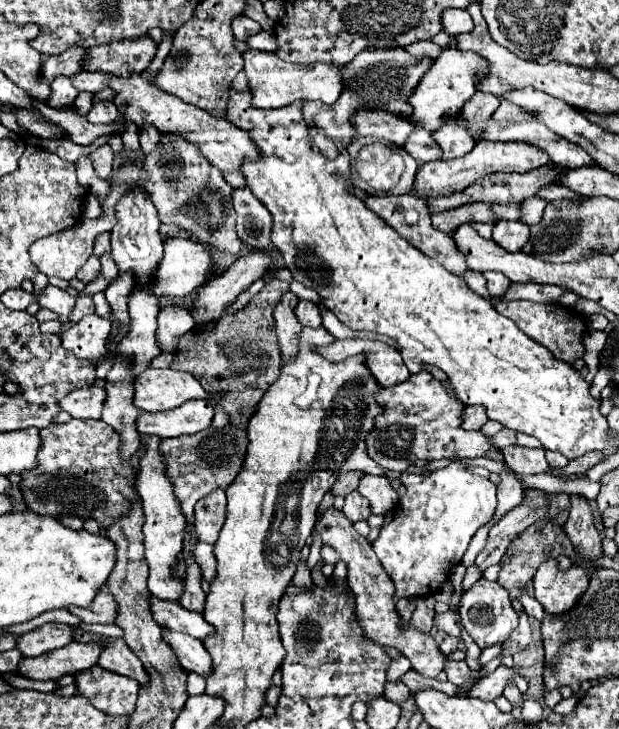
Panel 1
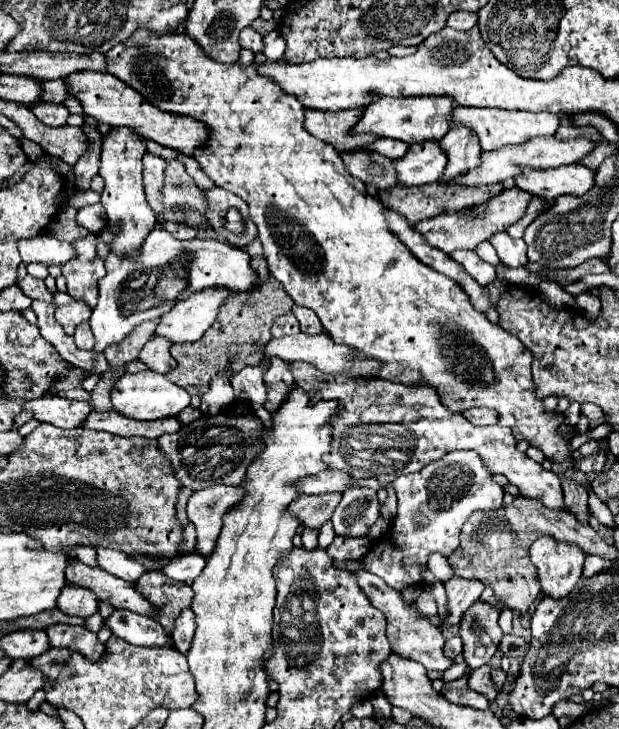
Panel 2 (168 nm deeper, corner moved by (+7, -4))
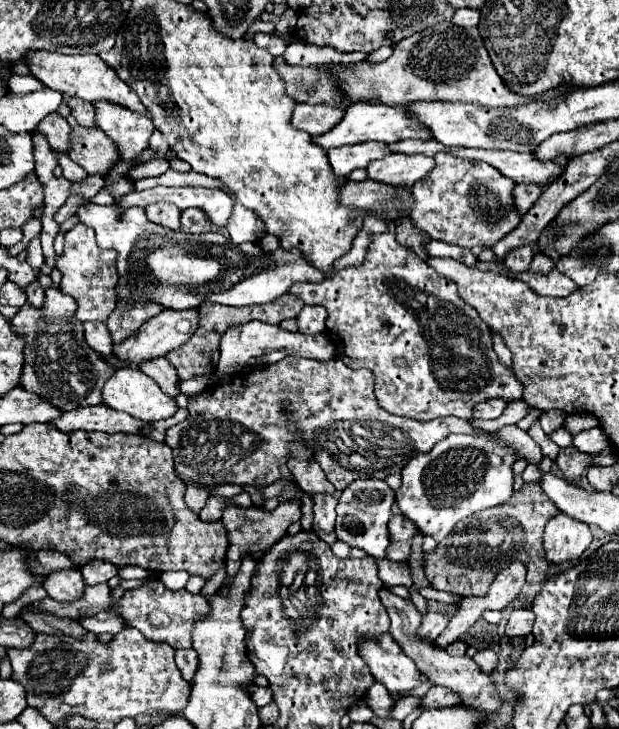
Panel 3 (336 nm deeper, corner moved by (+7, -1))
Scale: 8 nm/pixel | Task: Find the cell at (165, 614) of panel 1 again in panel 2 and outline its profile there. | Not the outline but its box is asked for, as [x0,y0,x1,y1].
[66,559,152,615]

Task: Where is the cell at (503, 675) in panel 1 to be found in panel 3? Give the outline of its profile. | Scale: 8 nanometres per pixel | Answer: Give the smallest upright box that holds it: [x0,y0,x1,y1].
[422,686,462,708]

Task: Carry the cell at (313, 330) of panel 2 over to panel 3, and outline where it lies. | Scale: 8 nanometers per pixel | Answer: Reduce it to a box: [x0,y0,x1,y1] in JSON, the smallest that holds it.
[298,306,326,334]

